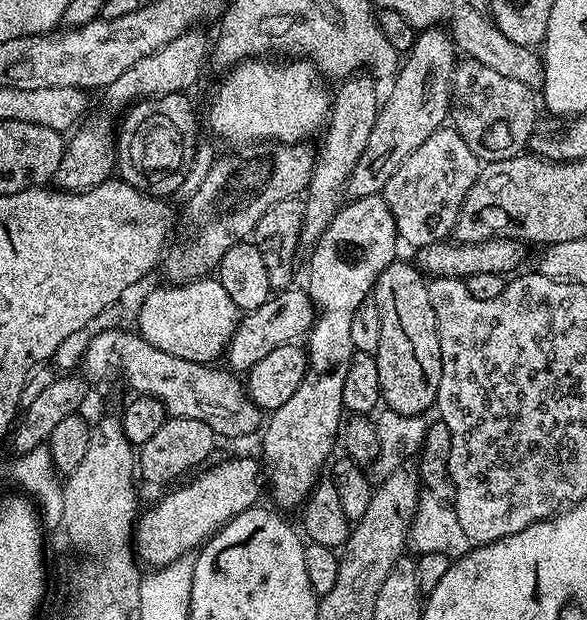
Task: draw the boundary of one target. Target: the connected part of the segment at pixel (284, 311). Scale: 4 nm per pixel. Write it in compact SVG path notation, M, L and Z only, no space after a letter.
M287 288L277 291L268 301L260 304L260 308L243 313L239 317L238 327L232 340L226 345L224 355L225 365L231 371L249 371L250 367L264 360L264 356L268 356L272 348L297 343L303 336L309 335L310 326L316 317L316 307L305 289L294 289Z

